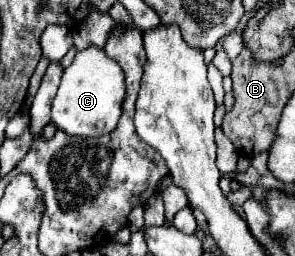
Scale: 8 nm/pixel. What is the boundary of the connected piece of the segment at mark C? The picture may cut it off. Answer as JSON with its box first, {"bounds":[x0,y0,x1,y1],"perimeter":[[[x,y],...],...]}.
{"bounds":[51,46,125,136],"perimeter":[[[87,46],[77,52],[71,66],[63,72],[57,96],[53,100],[51,118],[57,128],[69,136],[103,136],[115,130],[121,116],[121,104],[125,98],[125,82],[121,66],[107,58],[105,50]]]}

